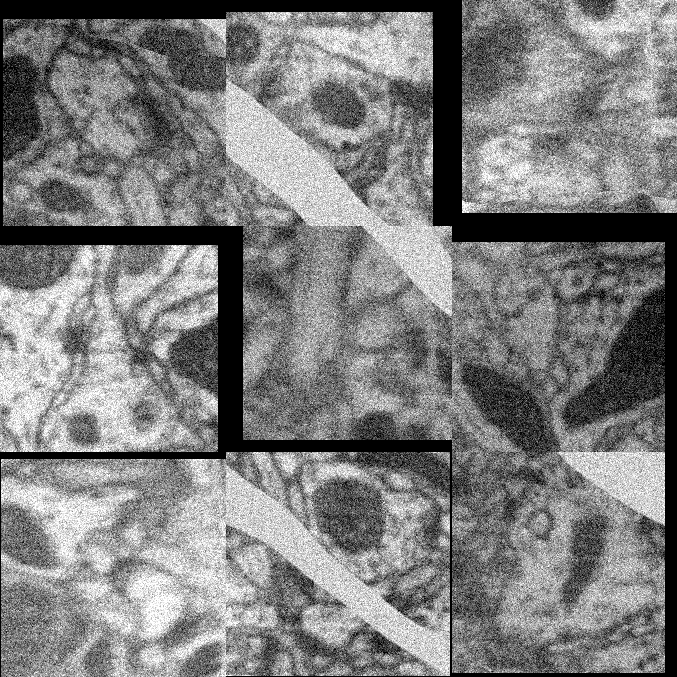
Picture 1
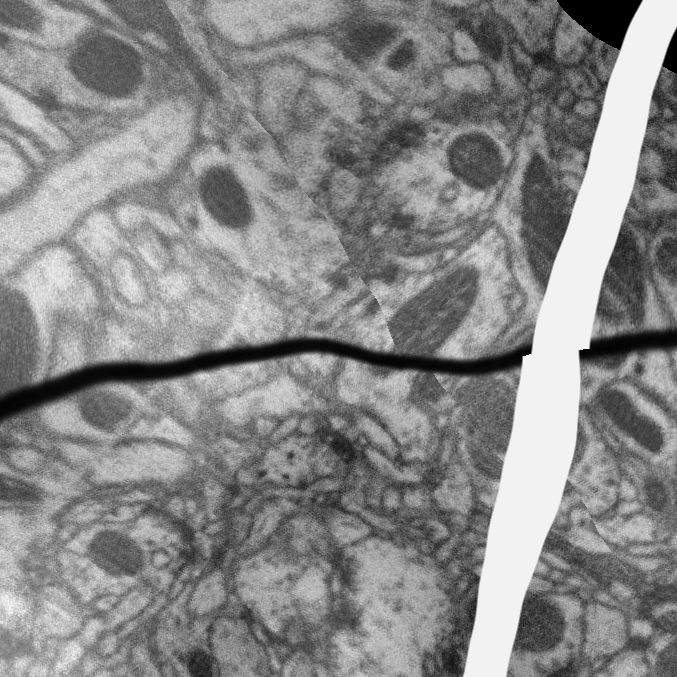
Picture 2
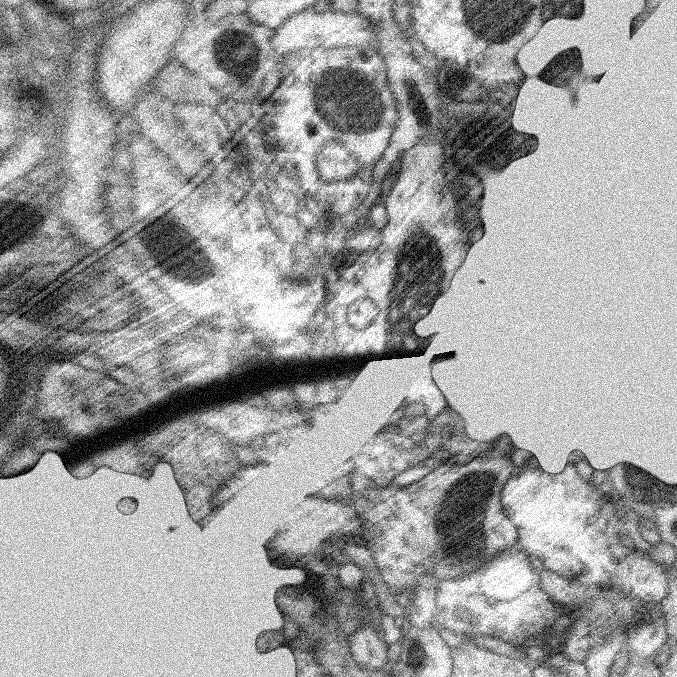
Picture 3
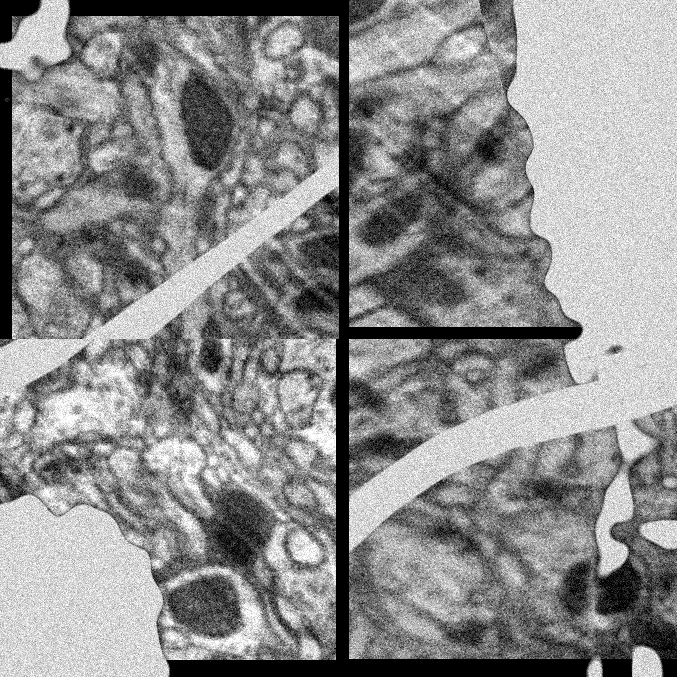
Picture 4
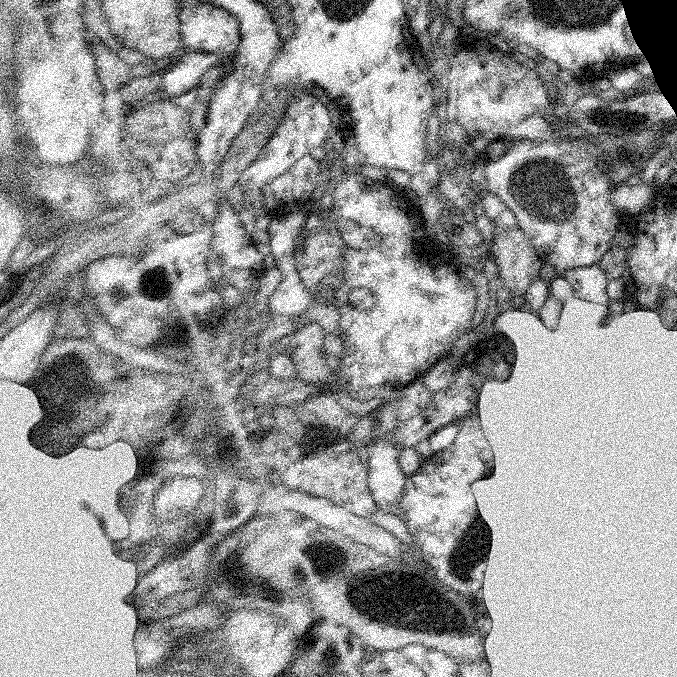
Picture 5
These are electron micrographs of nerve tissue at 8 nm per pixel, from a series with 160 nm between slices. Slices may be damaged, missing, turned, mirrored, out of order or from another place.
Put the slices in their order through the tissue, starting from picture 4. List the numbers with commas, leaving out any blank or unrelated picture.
4, 5, 1, 3, 2

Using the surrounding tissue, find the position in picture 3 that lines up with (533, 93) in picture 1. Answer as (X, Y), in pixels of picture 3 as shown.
(105, 325)

